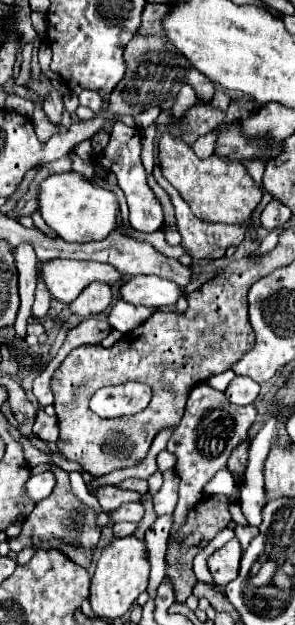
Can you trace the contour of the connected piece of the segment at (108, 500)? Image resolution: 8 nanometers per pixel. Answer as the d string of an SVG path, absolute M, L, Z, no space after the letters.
M103 486L95 492L95 498L99 500L101 504L101 510L105 514L117 510L119 504L123 502L135 502L135 500L141 500L141 496L137 492L127 492L127 490L121 490L117 486Z

